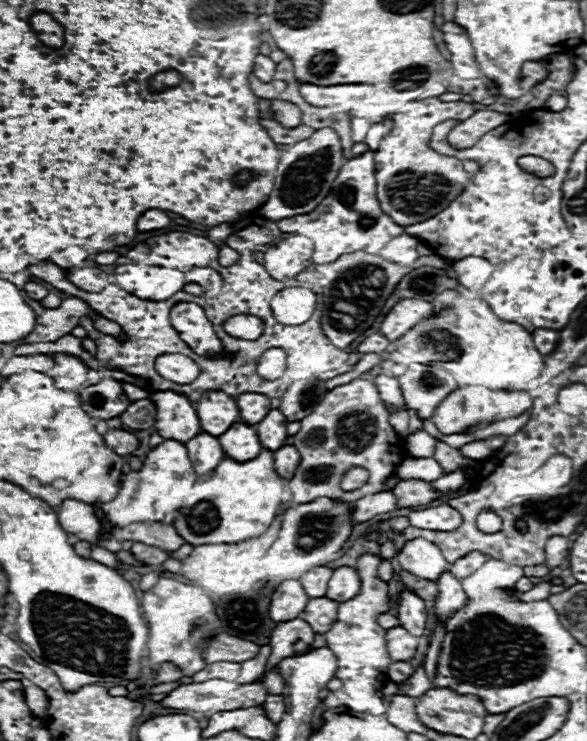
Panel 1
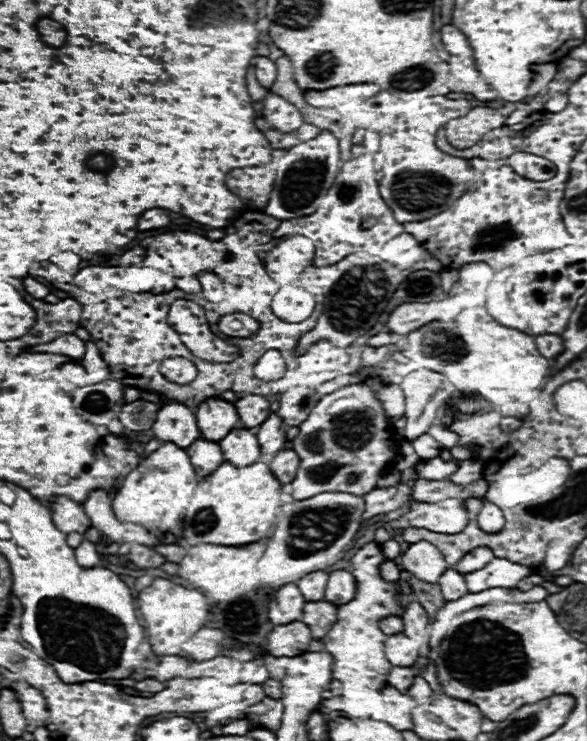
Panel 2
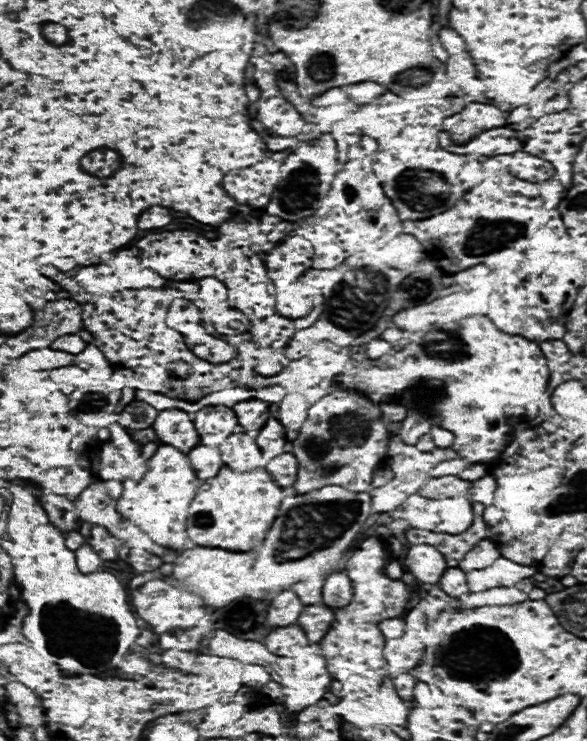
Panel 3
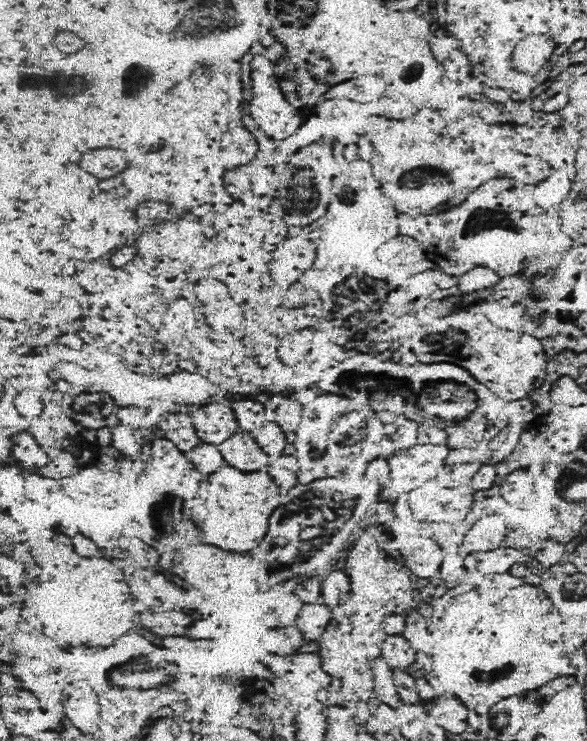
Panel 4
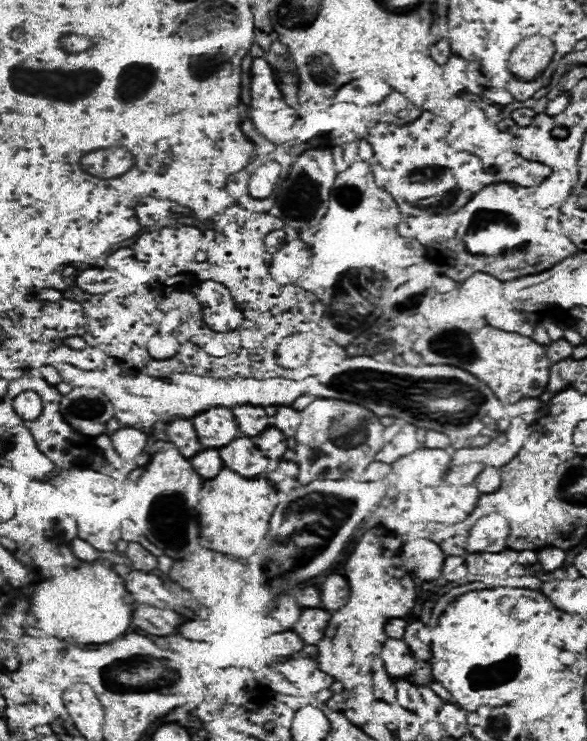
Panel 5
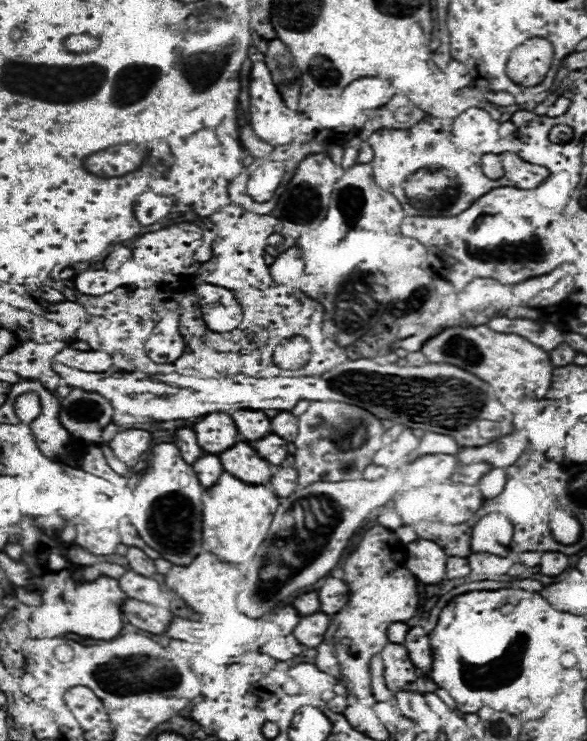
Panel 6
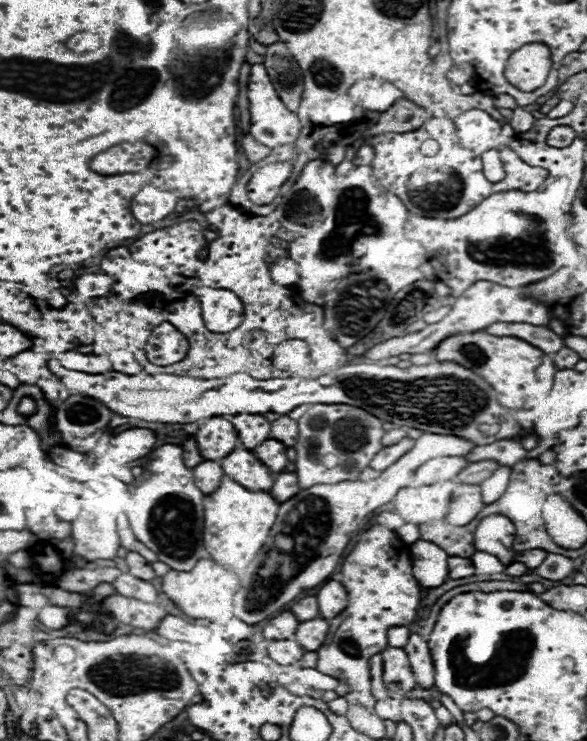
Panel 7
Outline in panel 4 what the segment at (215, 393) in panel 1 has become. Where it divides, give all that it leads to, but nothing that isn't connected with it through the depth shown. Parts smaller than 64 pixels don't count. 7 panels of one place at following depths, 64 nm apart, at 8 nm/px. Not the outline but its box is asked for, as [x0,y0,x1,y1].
[192,404,244,446]

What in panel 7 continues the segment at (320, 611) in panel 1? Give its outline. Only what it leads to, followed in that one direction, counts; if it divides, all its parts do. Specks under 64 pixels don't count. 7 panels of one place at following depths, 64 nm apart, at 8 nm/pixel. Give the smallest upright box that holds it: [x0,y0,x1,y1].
[294,616,328,652]

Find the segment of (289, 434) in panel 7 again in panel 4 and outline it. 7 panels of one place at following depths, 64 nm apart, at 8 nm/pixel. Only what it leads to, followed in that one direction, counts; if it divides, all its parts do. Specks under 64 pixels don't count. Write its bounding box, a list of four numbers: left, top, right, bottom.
[274,396,302,432]

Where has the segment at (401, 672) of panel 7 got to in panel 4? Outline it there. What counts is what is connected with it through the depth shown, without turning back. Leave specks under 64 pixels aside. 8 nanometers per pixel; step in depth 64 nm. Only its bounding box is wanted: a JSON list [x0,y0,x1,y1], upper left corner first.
[382,638,418,670]

